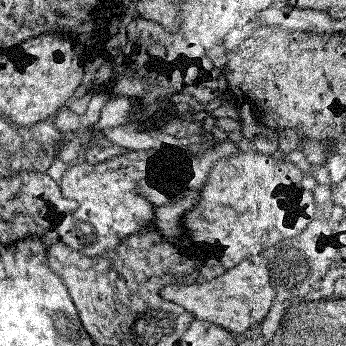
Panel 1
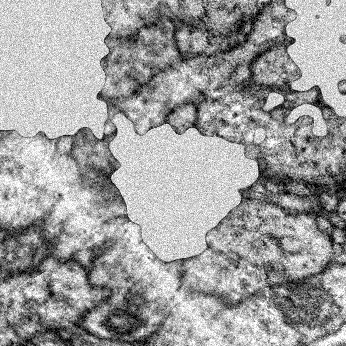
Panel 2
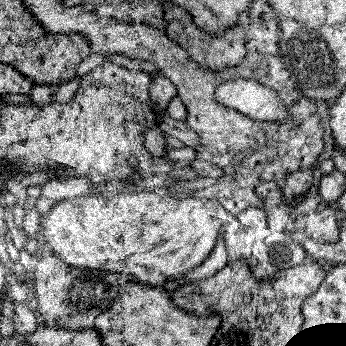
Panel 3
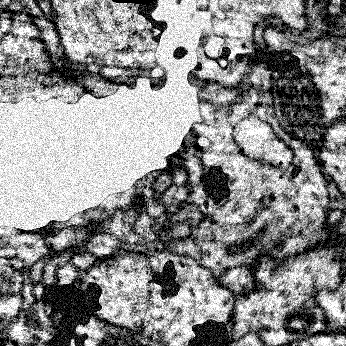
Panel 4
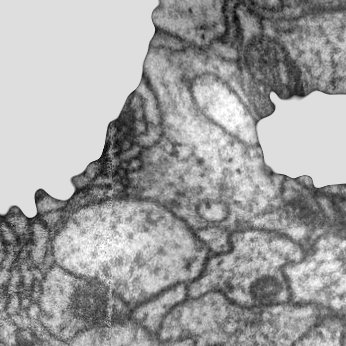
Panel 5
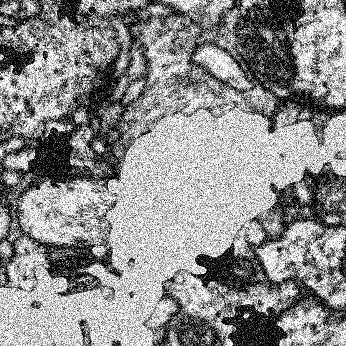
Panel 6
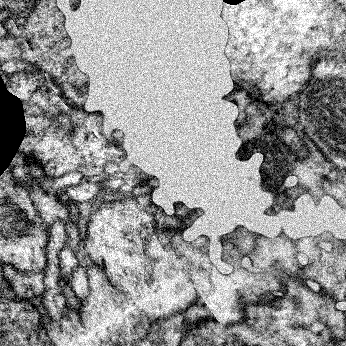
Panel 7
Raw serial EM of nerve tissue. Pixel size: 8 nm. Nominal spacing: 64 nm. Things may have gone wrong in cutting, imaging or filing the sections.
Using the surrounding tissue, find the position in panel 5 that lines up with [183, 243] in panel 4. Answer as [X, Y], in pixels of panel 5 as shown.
[150, 190]

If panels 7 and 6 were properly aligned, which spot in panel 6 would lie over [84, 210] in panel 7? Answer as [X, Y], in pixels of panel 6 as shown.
[23, 185]

